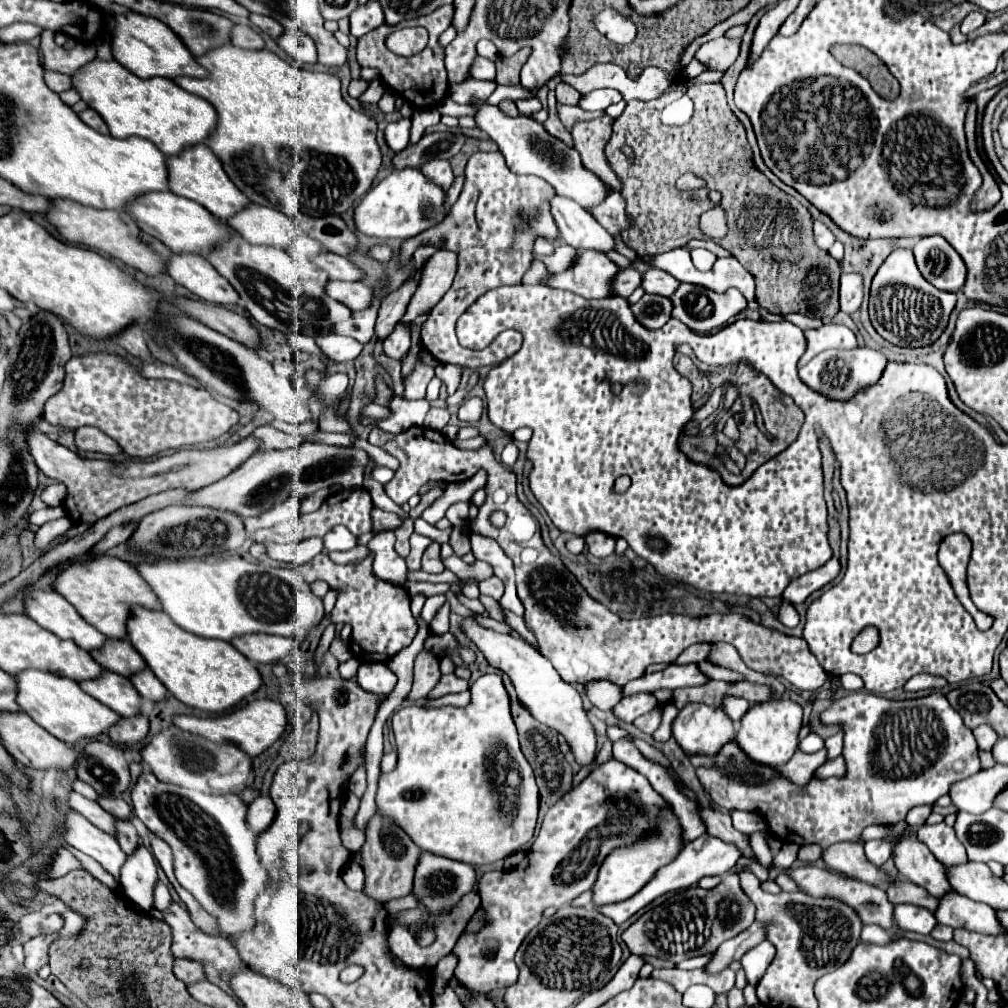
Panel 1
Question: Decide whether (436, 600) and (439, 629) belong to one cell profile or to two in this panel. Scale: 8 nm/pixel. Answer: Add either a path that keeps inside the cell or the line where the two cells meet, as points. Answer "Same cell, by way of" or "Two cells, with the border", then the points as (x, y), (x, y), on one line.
Two cells, with the border (428, 626), (435, 617), (436, 613), (439, 611), (439, 609), (441, 609), (441, 607), (443, 607), (443, 604), (446, 601)

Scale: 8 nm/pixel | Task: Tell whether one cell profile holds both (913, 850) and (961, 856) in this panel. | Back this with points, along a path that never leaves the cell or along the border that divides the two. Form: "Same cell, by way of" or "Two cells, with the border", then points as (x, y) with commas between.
Two cells, with the border (916, 832), (917, 839), (924, 843), (935, 856), (935, 859), (945, 865), (946, 868)

